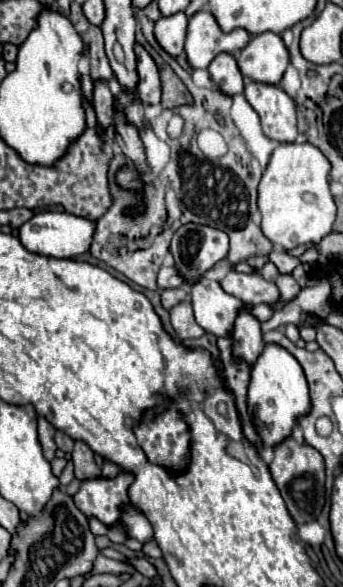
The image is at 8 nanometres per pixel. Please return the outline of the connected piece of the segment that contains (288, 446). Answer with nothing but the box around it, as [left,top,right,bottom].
[269,437,325,523]

